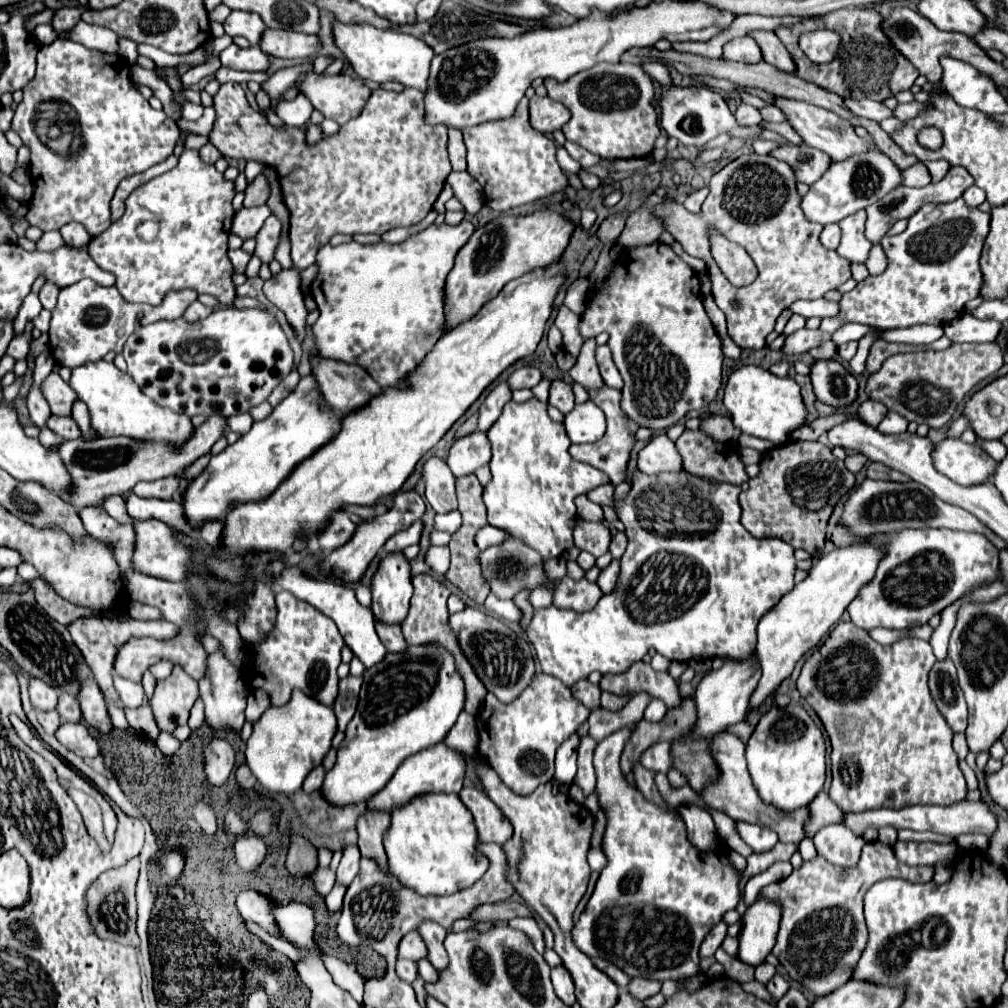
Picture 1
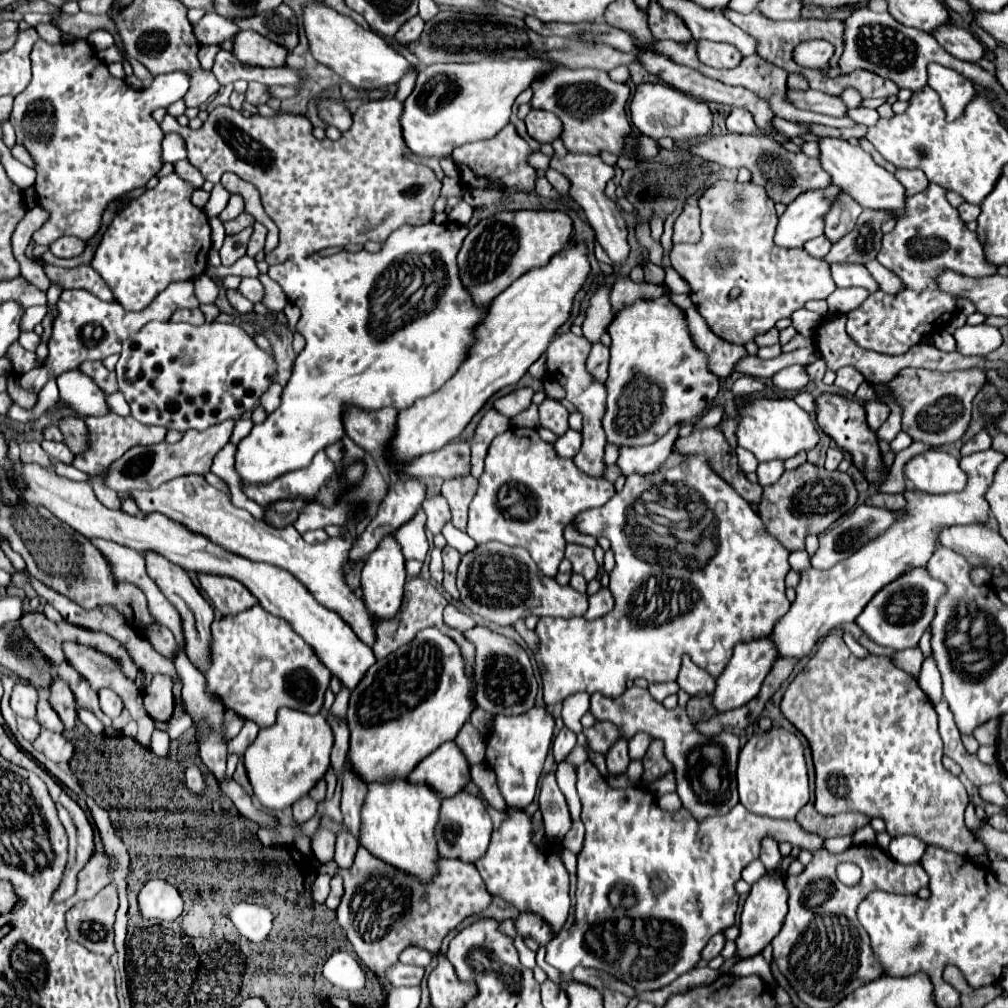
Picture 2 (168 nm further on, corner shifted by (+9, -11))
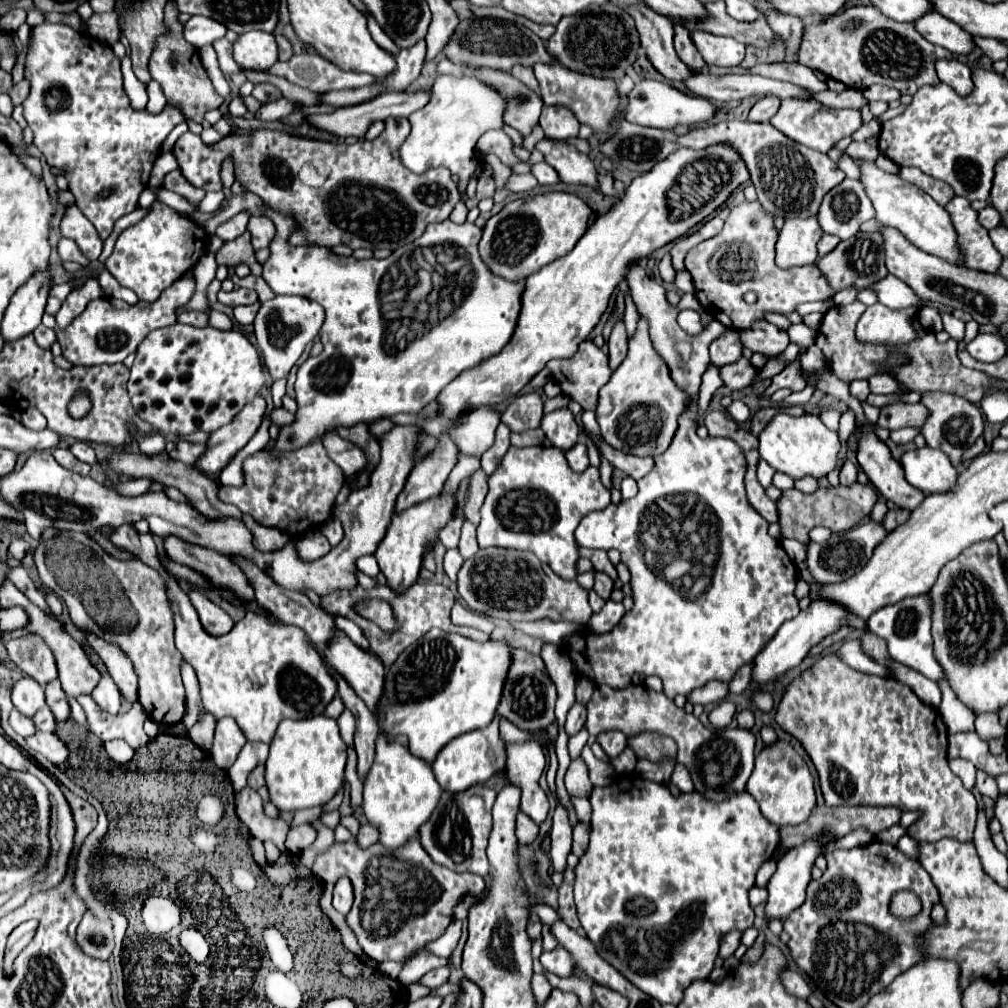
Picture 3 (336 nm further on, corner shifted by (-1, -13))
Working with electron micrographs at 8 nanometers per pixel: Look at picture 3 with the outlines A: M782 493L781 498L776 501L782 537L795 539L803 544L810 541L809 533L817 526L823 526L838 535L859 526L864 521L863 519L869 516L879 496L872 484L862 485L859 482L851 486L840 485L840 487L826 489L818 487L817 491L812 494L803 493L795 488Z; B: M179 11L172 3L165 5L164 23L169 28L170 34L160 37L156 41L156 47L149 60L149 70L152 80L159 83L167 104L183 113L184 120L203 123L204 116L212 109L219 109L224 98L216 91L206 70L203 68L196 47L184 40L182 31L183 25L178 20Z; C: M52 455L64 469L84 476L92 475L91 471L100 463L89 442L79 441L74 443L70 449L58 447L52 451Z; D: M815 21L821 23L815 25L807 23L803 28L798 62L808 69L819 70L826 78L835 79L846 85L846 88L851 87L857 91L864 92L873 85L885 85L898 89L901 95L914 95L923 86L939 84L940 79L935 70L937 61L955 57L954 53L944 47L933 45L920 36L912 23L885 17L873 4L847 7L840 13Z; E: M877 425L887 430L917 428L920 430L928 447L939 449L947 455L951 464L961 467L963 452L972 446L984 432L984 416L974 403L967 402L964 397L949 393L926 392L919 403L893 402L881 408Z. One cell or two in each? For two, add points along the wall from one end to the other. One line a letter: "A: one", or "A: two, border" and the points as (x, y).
A: one
B: one
C: two, border (70, 449), (70, 452), (76, 458), (90, 464), (93, 468)
D: one
E: two, border (920, 402), (929, 410), (929, 418), (920, 430)

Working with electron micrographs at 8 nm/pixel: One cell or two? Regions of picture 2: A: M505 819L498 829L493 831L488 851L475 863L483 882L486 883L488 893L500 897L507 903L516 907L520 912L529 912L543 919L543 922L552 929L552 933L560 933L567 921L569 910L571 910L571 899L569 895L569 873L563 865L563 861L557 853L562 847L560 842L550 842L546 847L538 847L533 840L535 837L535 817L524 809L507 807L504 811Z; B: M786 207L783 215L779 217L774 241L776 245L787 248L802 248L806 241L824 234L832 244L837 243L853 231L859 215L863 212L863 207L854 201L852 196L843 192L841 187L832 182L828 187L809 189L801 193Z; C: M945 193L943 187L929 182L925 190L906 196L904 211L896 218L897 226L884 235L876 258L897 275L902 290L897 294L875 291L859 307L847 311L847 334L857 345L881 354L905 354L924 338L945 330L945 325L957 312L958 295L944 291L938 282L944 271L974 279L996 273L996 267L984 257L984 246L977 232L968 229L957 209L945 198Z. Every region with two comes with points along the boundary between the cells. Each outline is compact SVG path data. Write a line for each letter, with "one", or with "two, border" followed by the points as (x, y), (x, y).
A: one
B: two, border (844, 192), (824, 217), (824, 233)
C: one

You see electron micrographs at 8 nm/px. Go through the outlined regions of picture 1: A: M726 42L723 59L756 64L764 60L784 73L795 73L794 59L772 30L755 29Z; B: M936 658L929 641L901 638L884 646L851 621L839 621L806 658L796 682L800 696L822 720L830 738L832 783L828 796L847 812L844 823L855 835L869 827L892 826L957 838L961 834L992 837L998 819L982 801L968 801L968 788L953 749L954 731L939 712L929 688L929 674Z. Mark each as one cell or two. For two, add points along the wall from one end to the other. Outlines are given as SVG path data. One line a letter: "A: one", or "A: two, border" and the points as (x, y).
A: two, border (746, 35), (749, 35), (760, 48), (763, 59)
B: two, border (964, 800), (949, 805), (914, 804), (899, 808), (879, 807), (847, 813)

